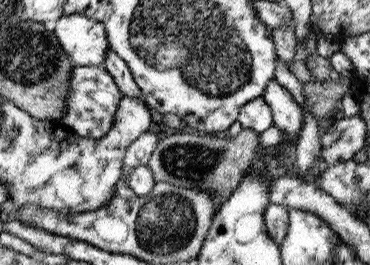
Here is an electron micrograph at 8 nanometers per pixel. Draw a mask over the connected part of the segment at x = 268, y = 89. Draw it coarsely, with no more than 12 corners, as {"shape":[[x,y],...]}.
{"shape":[[274,78],[261,96],[273,125],[293,143],[303,122],[300,106]]}

